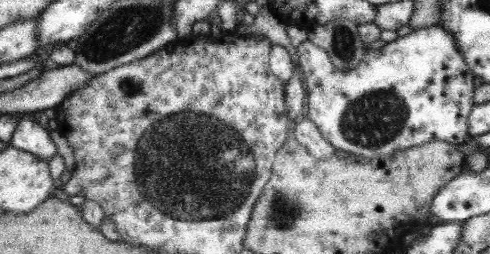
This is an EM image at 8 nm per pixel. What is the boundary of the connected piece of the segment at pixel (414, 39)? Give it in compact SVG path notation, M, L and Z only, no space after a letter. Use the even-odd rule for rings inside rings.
M439 24L413 29L378 50L367 50L361 62L347 72L335 68L324 50L307 39L296 46L296 53L308 97L306 117L334 150L373 158L435 140L460 145L469 137L468 116L474 107L474 73L463 60L454 36Z

